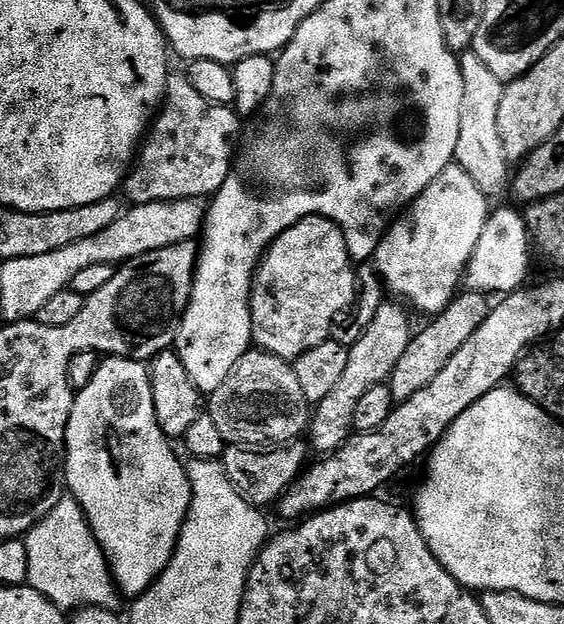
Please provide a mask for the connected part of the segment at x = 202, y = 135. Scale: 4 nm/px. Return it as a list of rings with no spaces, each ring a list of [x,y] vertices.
[[[172,71],[167,78],[167,95],[164,96],[163,103],[154,117],[153,123],[150,125],[141,147],[138,149],[137,166],[132,167],[128,171],[121,185],[122,195],[127,195],[131,199],[130,203],[132,205],[148,204],[154,200],[157,202],[169,202],[170,200],[199,200],[214,197],[215,193],[221,190],[223,183],[227,181],[227,175],[231,173],[232,167],[236,163],[237,147],[235,148],[235,143],[239,140],[239,123],[241,123],[241,117],[235,111],[234,107],[225,104],[214,104],[213,102],[209,102],[209,98],[201,98],[201,94],[197,94],[196,88],[193,87],[193,82],[189,82],[189,78],[182,71]]]

